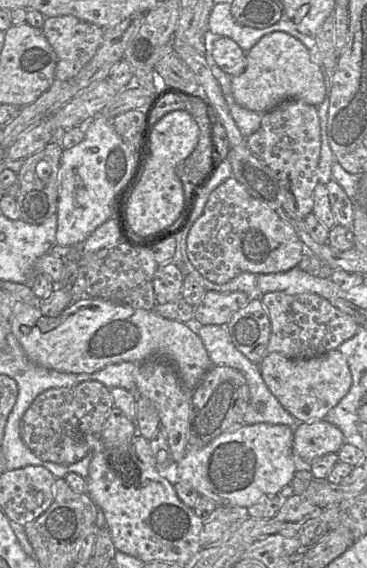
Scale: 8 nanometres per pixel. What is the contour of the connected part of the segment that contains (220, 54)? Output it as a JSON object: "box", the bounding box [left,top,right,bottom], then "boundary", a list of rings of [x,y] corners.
{"box":[212,36,246,76],"boundary":[[[226,36],[214,40],[212,56],[216,64],[231,76],[240,75],[246,67],[246,52]]]}

